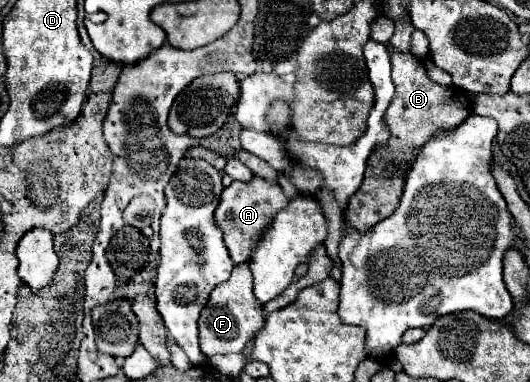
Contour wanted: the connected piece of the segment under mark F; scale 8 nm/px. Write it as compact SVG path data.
M239 264L233 268L229 280L217 284L213 288L207 306L201 310L199 318L199 344L201 352L211 358L215 354L231 354L241 352L245 344L263 328L265 316L263 306L253 294L253 276L247 264Z

